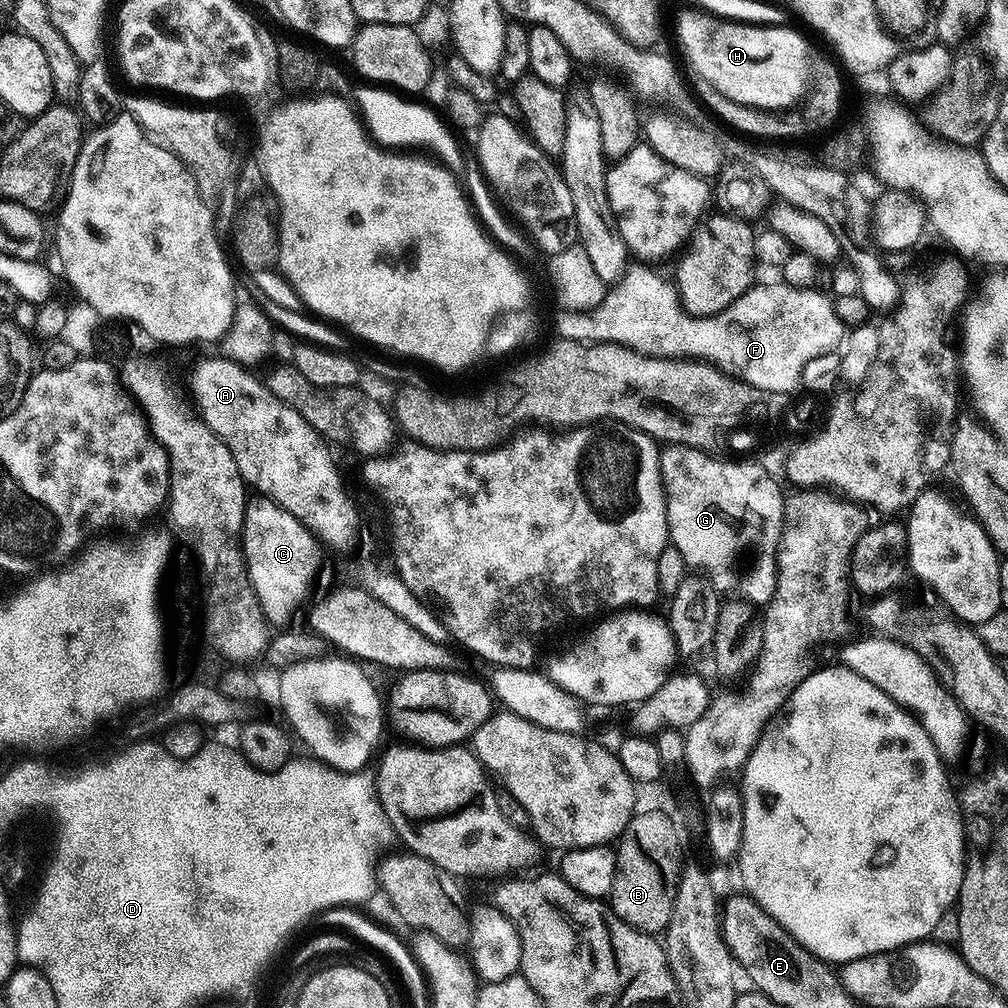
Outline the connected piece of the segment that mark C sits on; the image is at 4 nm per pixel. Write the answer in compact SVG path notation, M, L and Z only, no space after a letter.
M256 494L253 497L244 506L244 561L262 610L269 619L275 620L307 598L316 580L316 571L320 568L321 545L311 529L298 522L294 514L282 510L282 506L275 504L268 496Z

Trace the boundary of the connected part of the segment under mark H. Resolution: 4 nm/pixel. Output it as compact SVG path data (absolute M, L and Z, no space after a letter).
M685 8L685 12L676 20L676 36L684 47L685 58L692 63L691 71L706 78L714 90L722 90L722 94L726 94L726 98L734 98L734 102L774 113L795 109L809 95L814 60L808 57L808 44L802 33L795 32L792 26L741 24L734 20L721 20L699 8Z

